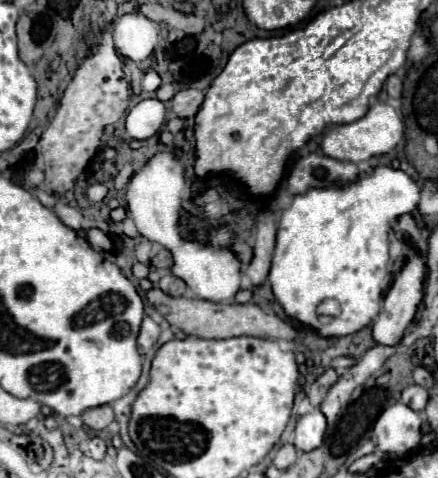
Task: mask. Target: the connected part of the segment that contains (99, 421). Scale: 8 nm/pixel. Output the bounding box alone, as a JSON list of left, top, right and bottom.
[80,406,114,430]

